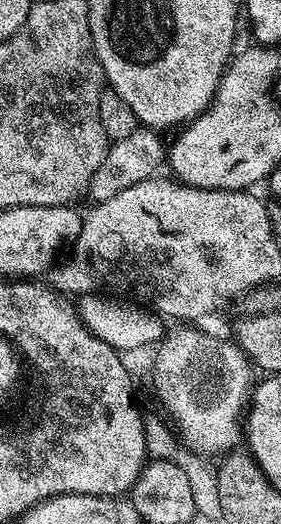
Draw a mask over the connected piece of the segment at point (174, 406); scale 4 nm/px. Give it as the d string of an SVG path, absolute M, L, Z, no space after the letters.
M177 327L181 329L168 330L167 336L156 346L157 358L153 361L153 389L157 392L157 397L161 400L163 408L169 412L169 417L173 421L178 421L181 424L181 437L186 450L192 451L197 455L210 455L209 453L217 452L217 455L225 455L230 451L236 450L243 441L243 413L242 411L248 406L251 395L250 391L255 385L255 366L250 361L247 354L237 346L232 340L224 341L221 337L212 337L209 333L204 333L201 329L193 329L197 327Z

